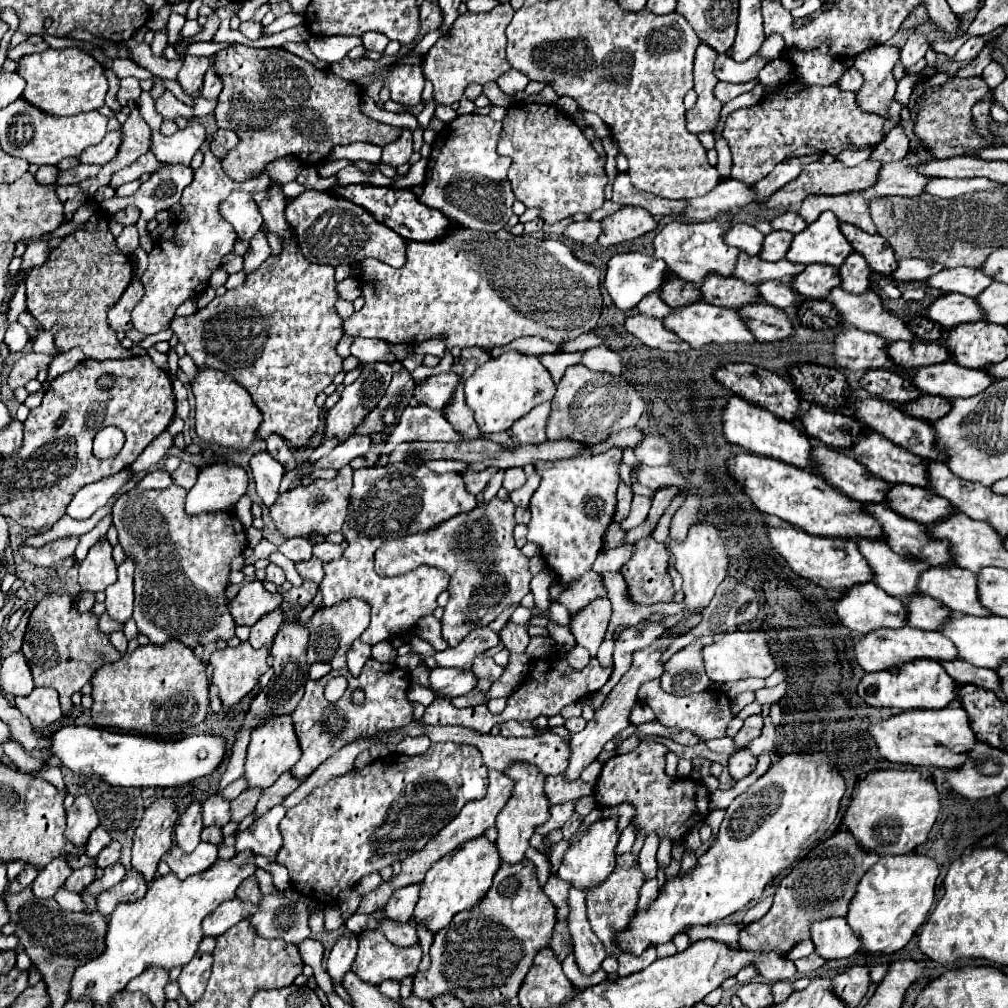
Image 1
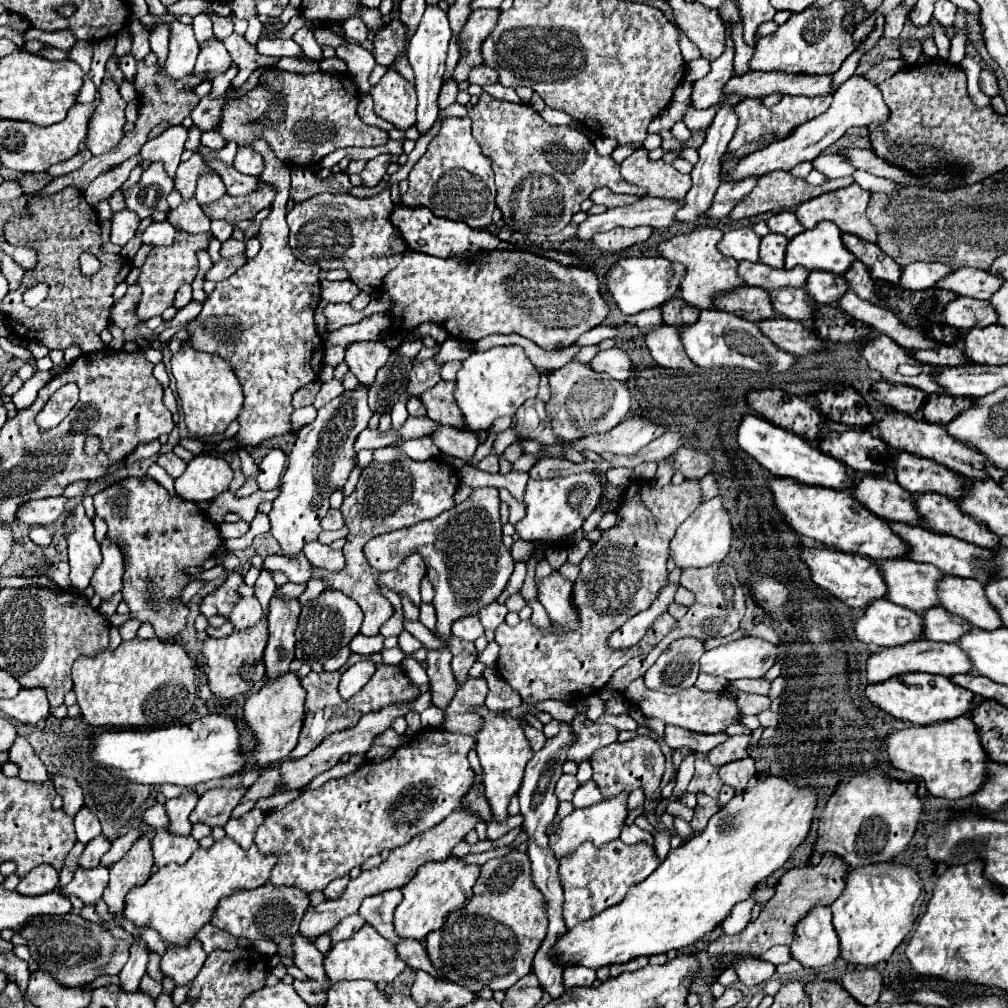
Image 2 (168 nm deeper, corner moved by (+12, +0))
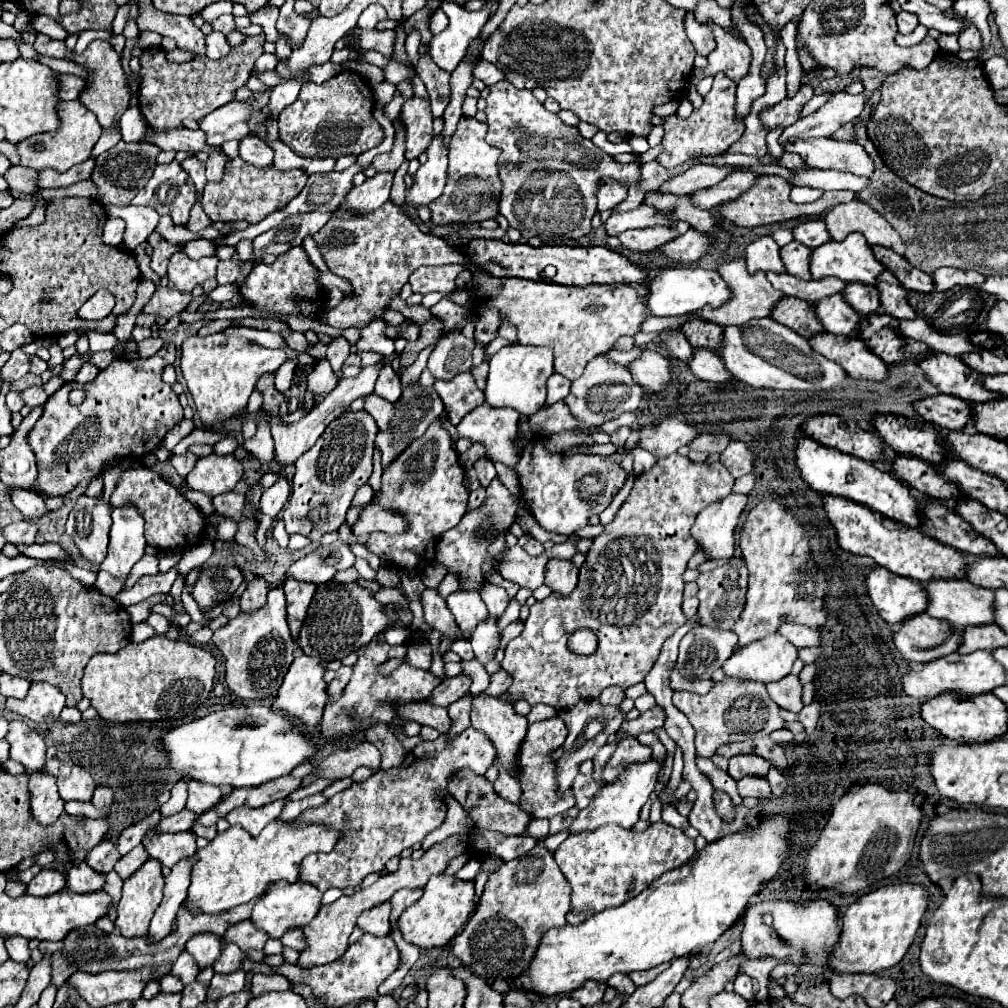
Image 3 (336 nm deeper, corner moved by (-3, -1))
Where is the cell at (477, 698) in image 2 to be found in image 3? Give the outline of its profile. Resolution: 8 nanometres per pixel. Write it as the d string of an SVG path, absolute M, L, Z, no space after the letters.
M500 669L496 675L490 677L490 687L486 689L486 693L492 697L500 697L510 685L512 685L512 675L508 675L508 671Z

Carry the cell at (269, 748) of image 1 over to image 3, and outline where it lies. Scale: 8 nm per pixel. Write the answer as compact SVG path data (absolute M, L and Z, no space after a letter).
M298 655L294 659L294 663L290 665L284 683L278 691L278 697L274 699L274 709L282 709L288 711L292 717L300 719L304 723L304 727L308 731L316 729L316 725L322 719L322 711L324 705L328 701L328 693L326 693L326 681L324 681L324 665L320 657L308 657L308 655Z

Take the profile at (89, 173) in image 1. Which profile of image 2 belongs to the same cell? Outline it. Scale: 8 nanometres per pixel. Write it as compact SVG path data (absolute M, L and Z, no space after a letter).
M41 172L41 174L27 174L27 176L19 178L19 184L21 184L21 188L23 188L23 192L25 192L25 194L33 196L33 194L41 192L41 190L51 182L51 180L53 180L53 176L51 176L51 174Z

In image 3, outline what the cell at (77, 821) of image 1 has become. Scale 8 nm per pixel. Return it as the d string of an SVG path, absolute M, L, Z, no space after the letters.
M50 747L46 769L50 771L50 775L56 777L60 797L76 797L78 801L92 799L92 793L96 789L92 775L88 775L88 771L84 771L82 767L74 765L66 753Z

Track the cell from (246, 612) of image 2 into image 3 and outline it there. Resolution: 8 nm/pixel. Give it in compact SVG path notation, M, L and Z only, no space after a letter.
M254 575L254 579L248 581L246 591L240 595L240 609L242 611L254 611L266 603L266 595L270 591L270 585L264 581L264 577Z

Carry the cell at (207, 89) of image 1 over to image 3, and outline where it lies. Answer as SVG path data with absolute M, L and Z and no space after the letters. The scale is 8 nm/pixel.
M210 33L206 35L206 57L208 59L222 59L230 51L230 45L226 43L224 33Z

